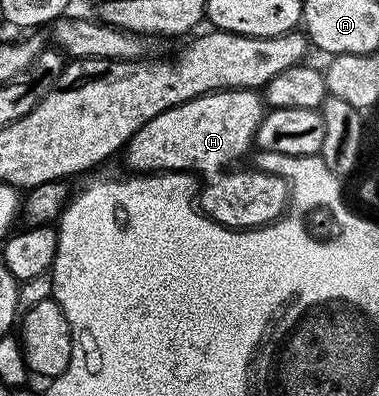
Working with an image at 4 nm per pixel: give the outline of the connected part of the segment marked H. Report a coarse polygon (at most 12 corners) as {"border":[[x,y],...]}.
{"border":[[219,89],[154,115],[122,158],[136,175],[191,173],[198,208],[227,229],[285,216],[290,185],[228,169],[266,112]]}

